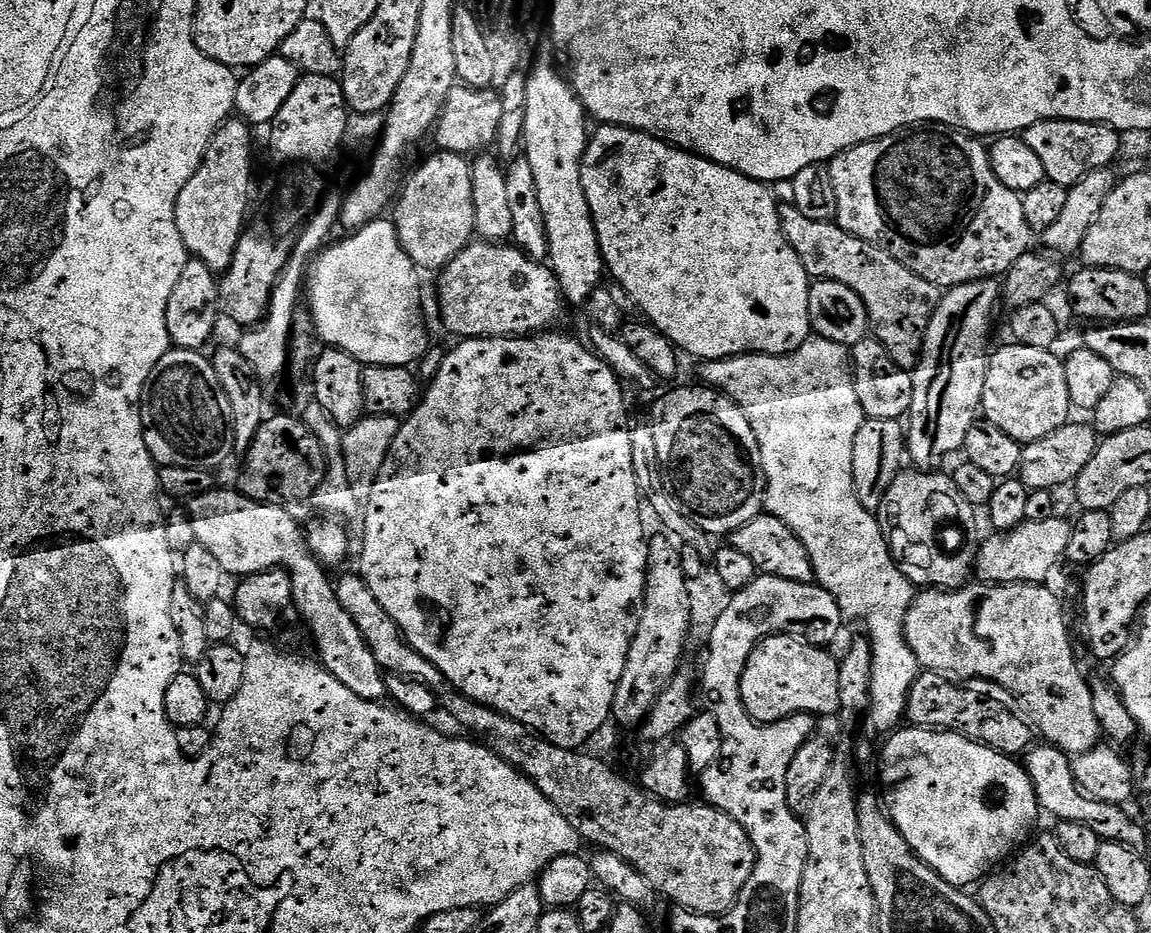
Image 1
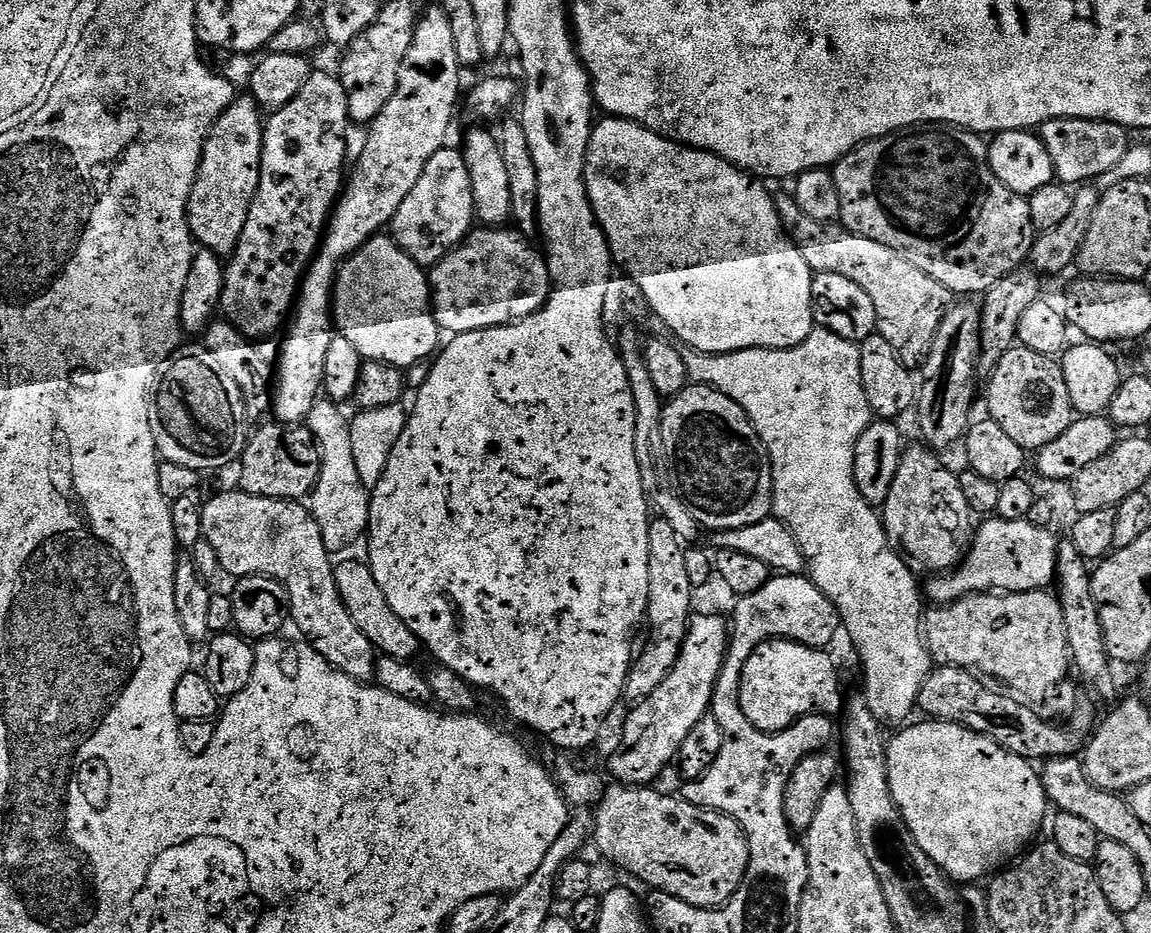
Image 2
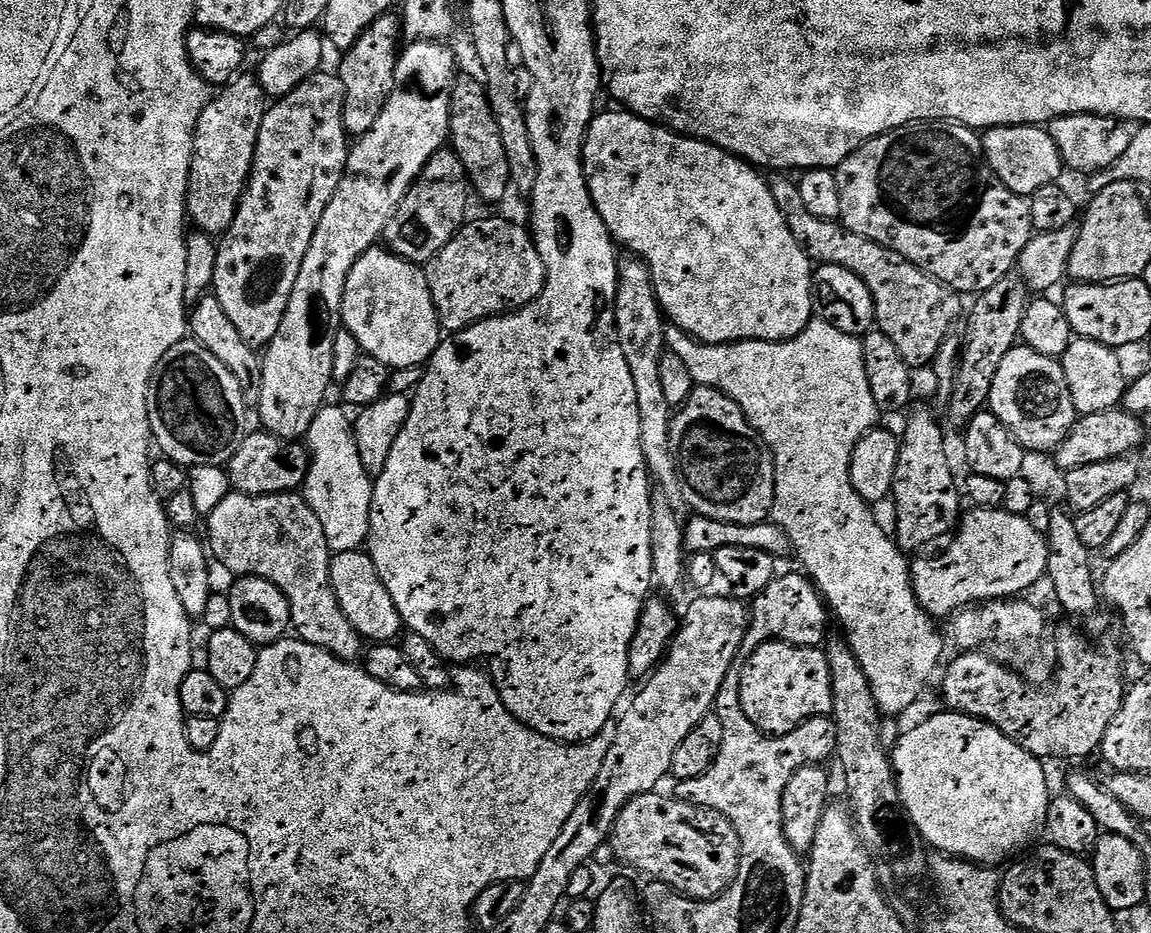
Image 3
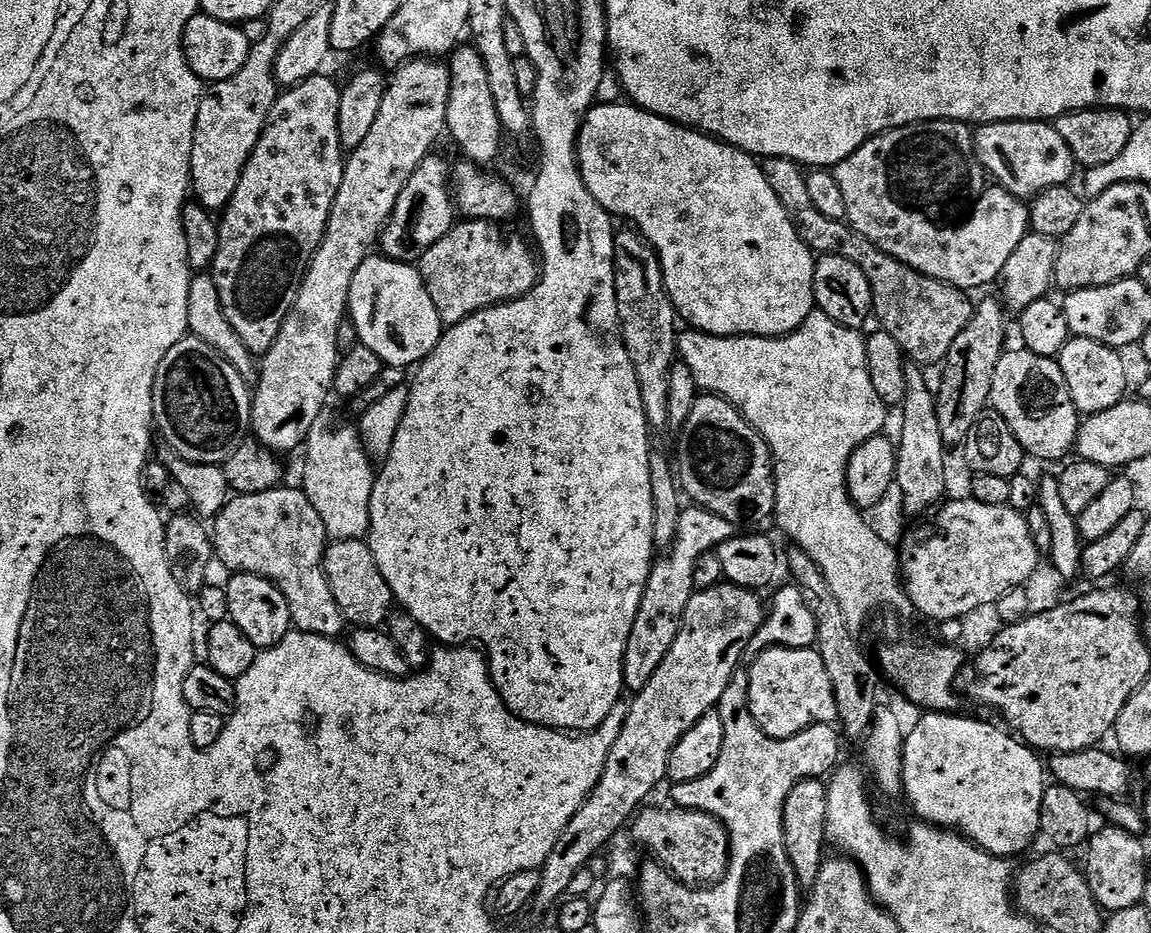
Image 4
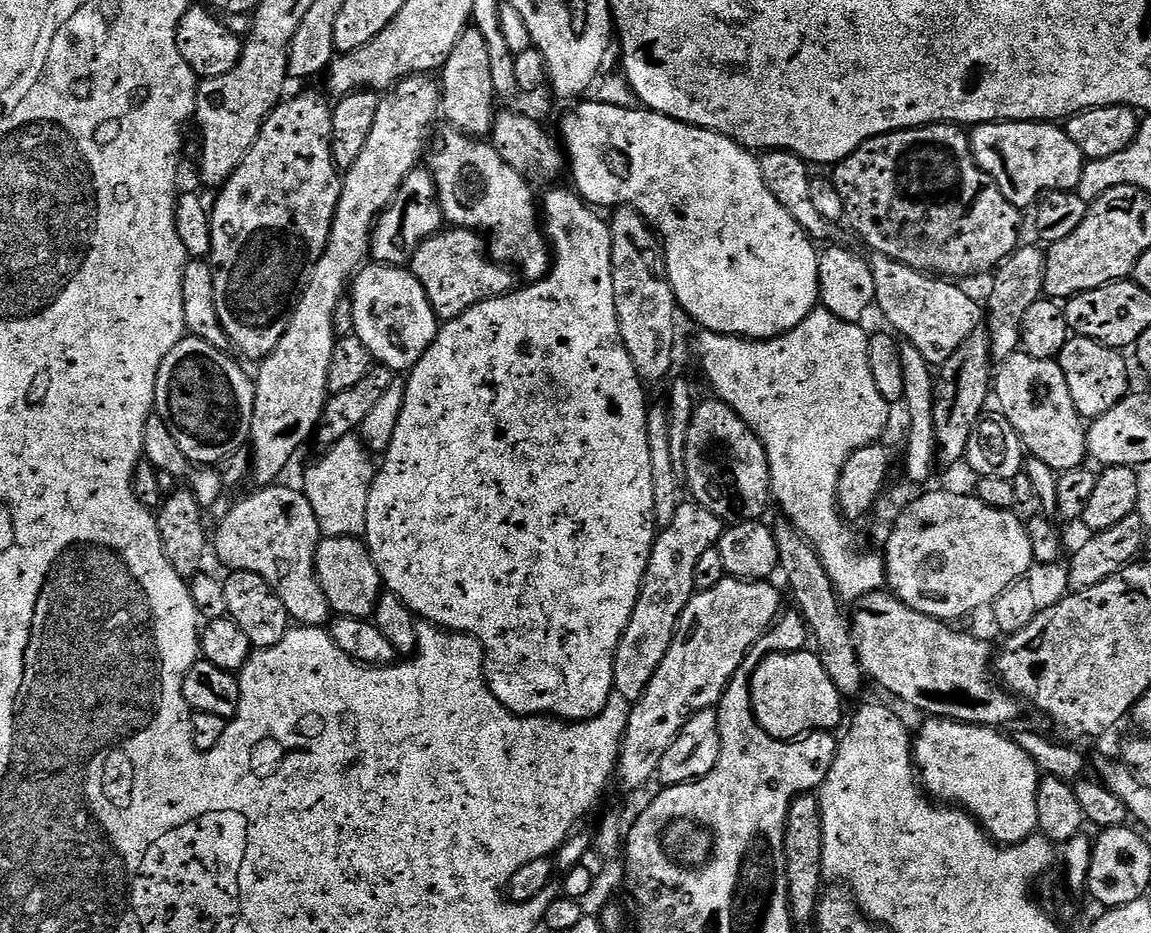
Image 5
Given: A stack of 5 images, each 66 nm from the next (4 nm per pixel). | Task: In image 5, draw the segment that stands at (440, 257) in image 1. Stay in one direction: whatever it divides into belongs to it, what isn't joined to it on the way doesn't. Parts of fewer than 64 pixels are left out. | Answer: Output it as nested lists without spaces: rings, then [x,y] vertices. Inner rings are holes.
[[[418,166],[402,182],[398,194],[394,194],[394,198],[388,203],[388,209],[376,219],[372,231],[371,259],[378,264],[411,265],[418,246],[435,236],[445,224],[434,178],[427,167]]]

